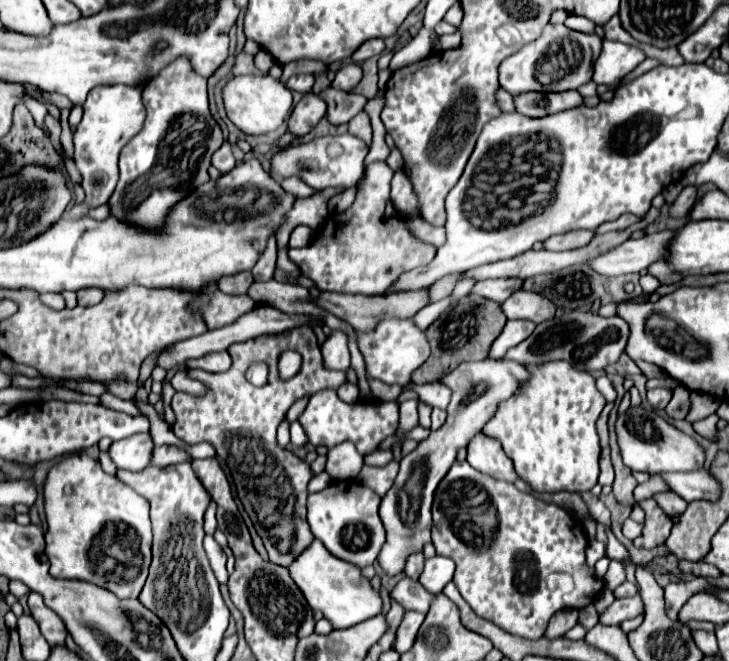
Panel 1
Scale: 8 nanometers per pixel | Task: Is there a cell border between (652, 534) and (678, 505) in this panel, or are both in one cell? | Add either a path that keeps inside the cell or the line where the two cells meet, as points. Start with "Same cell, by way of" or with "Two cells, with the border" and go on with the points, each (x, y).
Two cells, with the border (653, 498), (660, 505), (660, 508), (662, 508), (662, 510), (666, 514), (668, 514), (669, 517), (672, 517)

